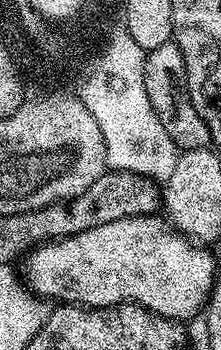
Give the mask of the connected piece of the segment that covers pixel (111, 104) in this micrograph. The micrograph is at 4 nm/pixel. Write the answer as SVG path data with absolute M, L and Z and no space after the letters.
M123 36L123 40L115 40L115 48L107 53L106 58L97 60L100 69L98 78L87 84L86 91L80 94L78 99L93 114L97 126L101 126L101 134L105 138L105 150L107 151L107 167L116 172L128 172L131 175L141 176L154 182L165 182L173 174L177 166L180 149L176 148L173 138L165 134L165 128L157 118L157 114L151 108L149 94L145 94L145 62L147 57L141 46L133 42L131 36Z

